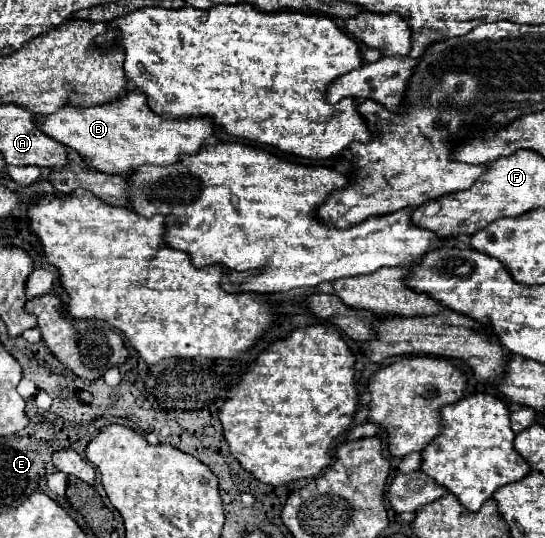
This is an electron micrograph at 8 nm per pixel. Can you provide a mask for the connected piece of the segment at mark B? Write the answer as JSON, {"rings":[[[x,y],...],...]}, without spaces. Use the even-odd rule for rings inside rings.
{"rings":[[[130,89],[124,97],[96,107],[82,109],[64,105],[58,113],[36,115],[36,125],[40,125],[40,131],[48,133],[48,137],[78,151],[84,161],[90,161],[94,169],[114,175],[132,173],[134,167],[144,163],[172,165],[182,155],[198,153],[214,131],[214,125],[208,117],[164,119],[156,115],[150,111],[146,95],[138,89]]]}

